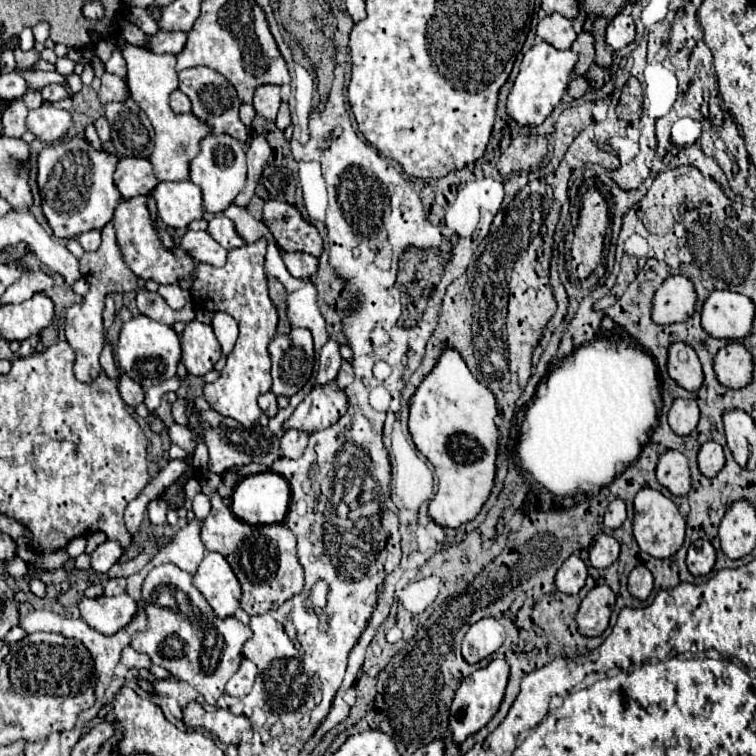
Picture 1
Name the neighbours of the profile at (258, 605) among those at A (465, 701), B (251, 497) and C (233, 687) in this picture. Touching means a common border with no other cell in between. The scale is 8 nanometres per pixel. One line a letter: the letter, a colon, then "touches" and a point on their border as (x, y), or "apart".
A: apart
B: touches (251, 523)
C: apart

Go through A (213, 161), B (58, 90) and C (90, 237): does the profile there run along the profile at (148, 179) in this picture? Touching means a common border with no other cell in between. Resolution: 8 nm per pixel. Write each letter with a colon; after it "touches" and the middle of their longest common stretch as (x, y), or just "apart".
A: apart
B: apart
C: apart

